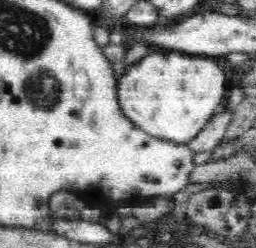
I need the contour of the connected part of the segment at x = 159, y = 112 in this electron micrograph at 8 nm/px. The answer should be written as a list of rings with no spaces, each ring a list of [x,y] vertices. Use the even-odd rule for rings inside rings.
[[[150,50],[150,54],[120,78],[118,96],[122,112],[146,134],[167,142],[189,145],[208,127],[212,117],[216,117],[223,110],[228,90],[224,71],[212,58]]]

